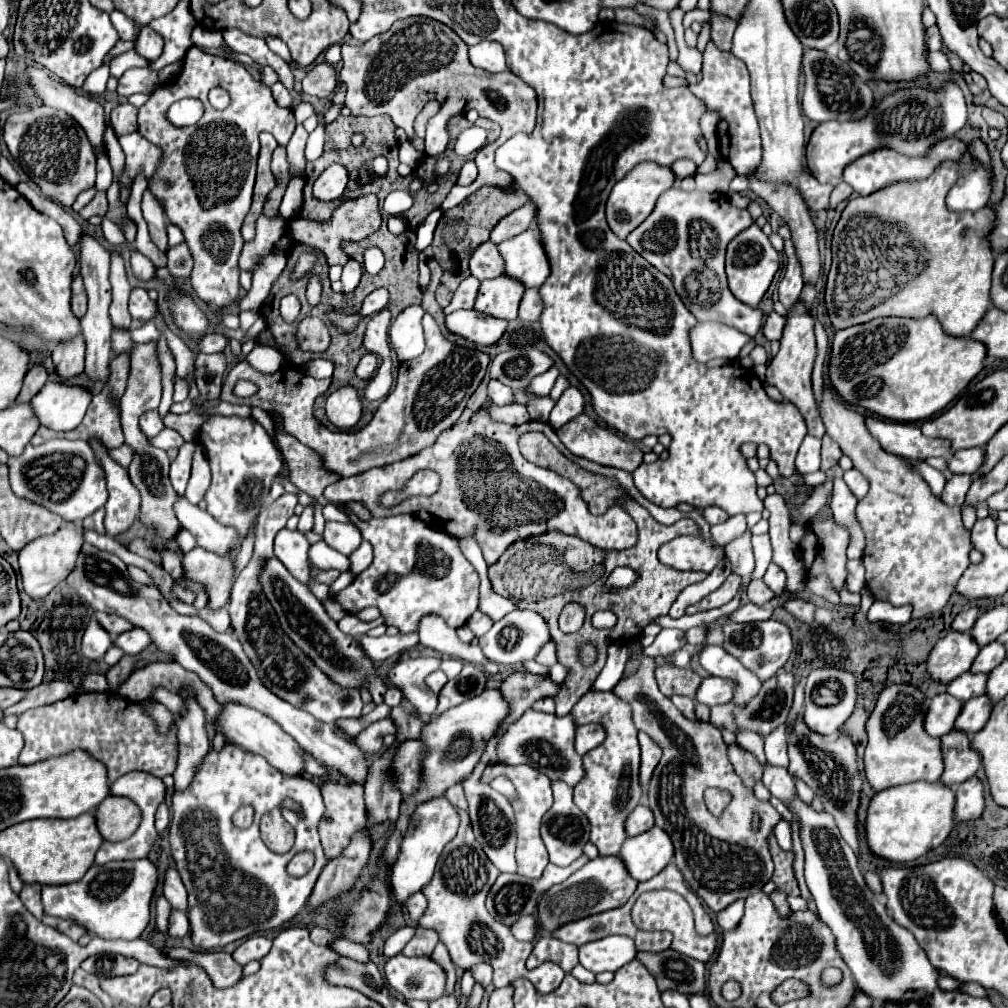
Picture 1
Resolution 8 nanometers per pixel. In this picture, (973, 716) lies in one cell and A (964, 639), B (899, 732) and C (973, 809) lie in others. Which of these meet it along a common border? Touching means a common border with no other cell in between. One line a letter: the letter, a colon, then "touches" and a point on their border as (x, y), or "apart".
A: apart
B: apart
C: apart

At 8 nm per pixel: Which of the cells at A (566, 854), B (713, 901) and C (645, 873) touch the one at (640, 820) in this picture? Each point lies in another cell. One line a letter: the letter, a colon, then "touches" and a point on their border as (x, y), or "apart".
A: apart
B: touches (652, 813)
C: touches (642, 832)

